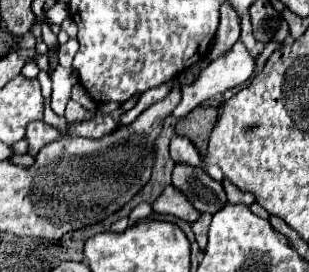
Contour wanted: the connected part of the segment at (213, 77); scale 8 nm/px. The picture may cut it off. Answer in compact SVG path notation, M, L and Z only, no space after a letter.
M236 41L230 51L210 61L210 65L202 69L198 81L182 87L182 101L172 111L172 115L180 119L188 115L194 107L202 105L206 99L210 99L212 95L242 85L244 81L250 79L254 67L256 67L256 59L248 53L242 41Z

